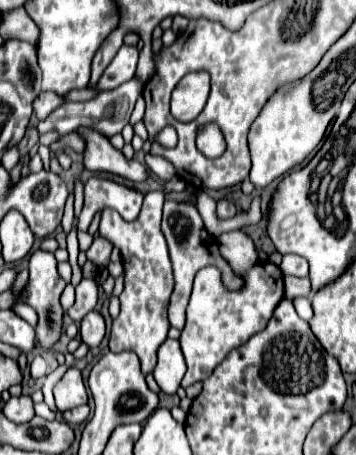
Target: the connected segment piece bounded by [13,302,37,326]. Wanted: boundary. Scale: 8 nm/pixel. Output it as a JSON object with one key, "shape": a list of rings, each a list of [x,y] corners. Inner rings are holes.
{"shape":[[[17,304],[17,306],[13,306],[13,312],[15,314],[19,314],[23,320],[27,320],[31,326],[35,326],[37,324],[37,312],[29,306],[29,304]]]}

